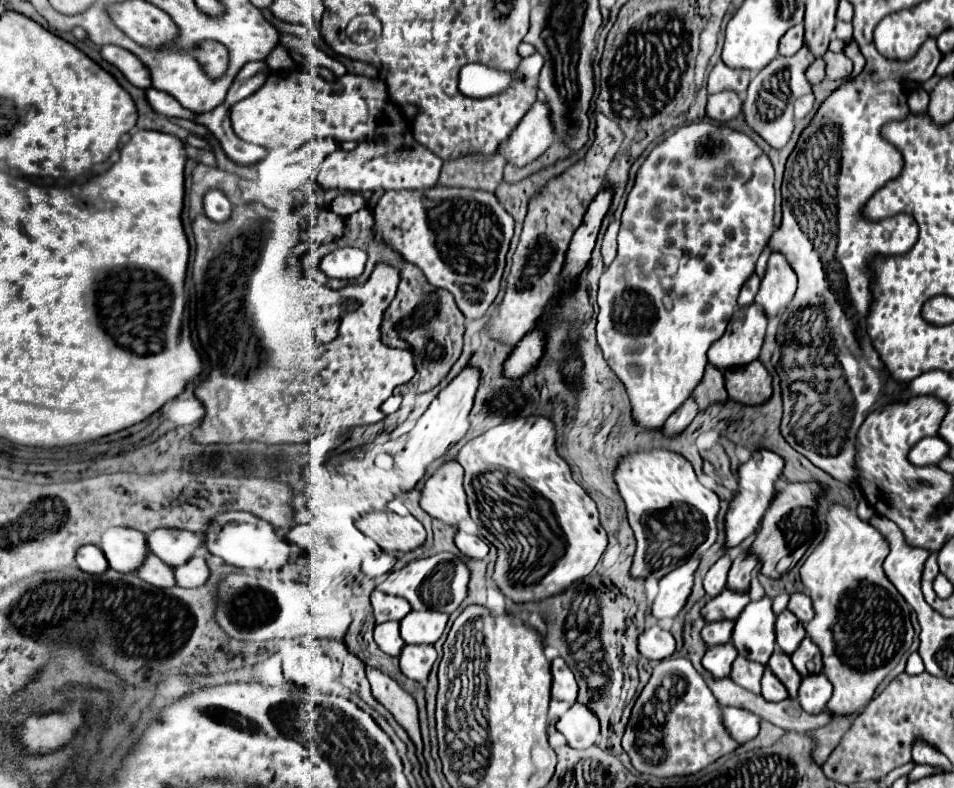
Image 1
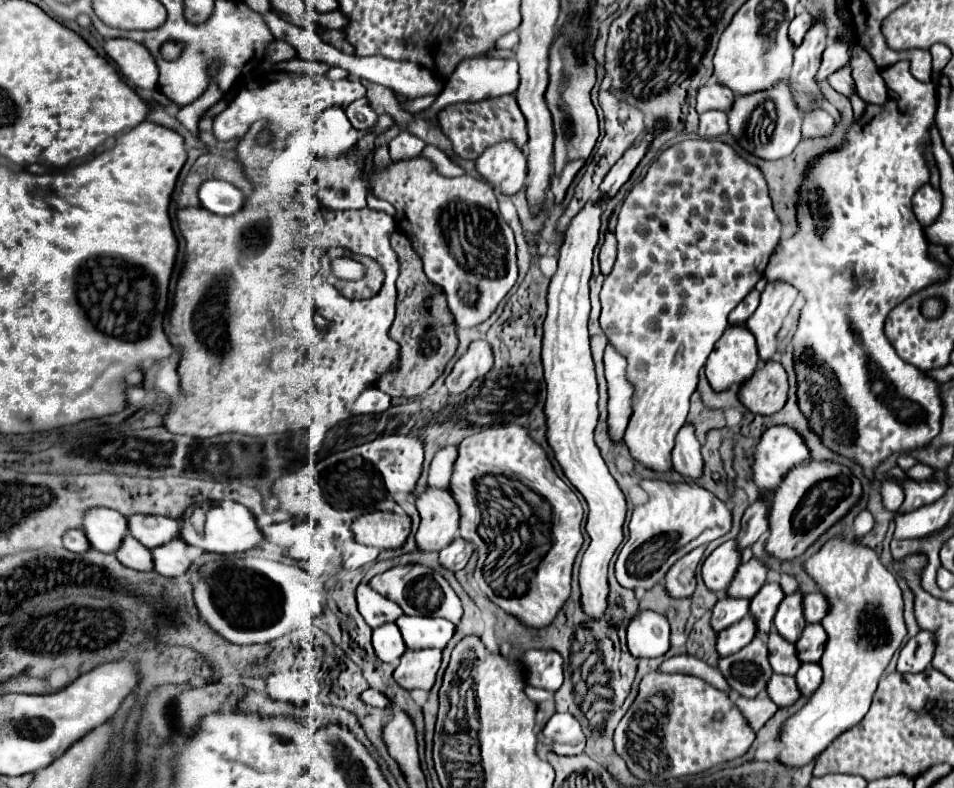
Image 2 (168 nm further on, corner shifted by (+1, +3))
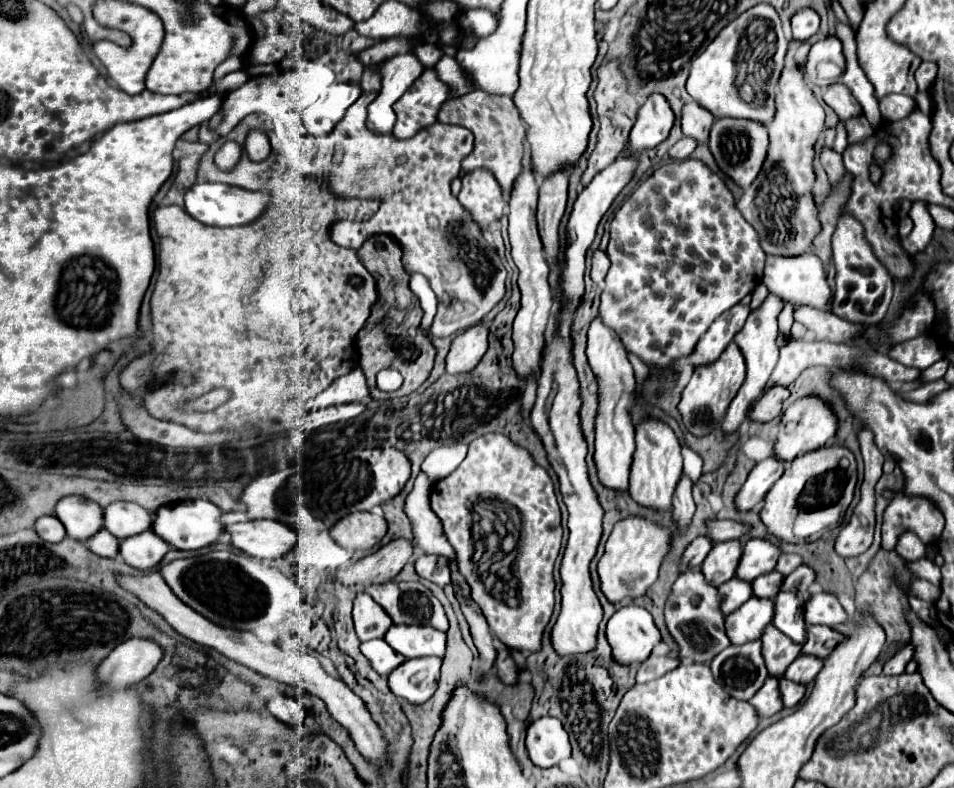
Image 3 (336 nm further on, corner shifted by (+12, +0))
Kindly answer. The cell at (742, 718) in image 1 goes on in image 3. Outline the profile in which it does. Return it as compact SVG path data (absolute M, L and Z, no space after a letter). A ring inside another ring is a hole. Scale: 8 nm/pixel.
M769 676L765 680L765 684L761 686L761 690L749 700L759 718L765 718L765 716L773 716L777 714L779 710L783 710L783 704L781 704L781 694L779 694L779 678L775 676Z

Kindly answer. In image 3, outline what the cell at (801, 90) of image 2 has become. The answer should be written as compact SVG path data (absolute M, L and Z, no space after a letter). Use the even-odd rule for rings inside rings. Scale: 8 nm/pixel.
M787 66L779 78L779 92L775 98L777 114L767 126L769 152L761 166L757 180L737 200L739 212L757 230L761 248L767 256L799 256L809 250L813 238L821 232L819 210L813 200L815 184L815 142L823 134L825 112L815 100L811 88L803 80L797 66Z

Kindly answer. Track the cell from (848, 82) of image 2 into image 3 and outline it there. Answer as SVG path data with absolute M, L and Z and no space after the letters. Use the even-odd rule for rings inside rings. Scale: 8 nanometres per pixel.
M837 82L837 84L831 84L829 88L825 88L825 94L823 94L823 100L837 112L837 116L841 120L849 120L849 118L857 118L863 114L863 108L861 104L857 102L857 98L851 94L851 90Z

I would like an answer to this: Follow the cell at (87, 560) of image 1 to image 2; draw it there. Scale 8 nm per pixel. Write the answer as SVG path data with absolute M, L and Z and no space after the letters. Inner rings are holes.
M80 529L66 531L64 537L62 537L62 541L64 541L64 547L68 551L72 551L72 553L84 553L84 549L90 549L88 539L84 537L84 531L80 531Z

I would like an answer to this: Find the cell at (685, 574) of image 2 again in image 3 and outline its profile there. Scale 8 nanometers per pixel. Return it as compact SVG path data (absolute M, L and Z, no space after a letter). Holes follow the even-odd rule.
M699 536L699 538L695 538L689 546L687 546L687 550L685 550L685 554L683 554L683 566L693 566L693 568L699 568L701 566L701 562L705 560L705 556L709 554L709 550L713 548L713 540L709 538L709 536Z

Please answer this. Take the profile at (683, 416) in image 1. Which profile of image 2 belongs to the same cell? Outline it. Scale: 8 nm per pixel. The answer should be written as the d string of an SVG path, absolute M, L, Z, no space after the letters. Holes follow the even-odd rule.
M686 423L676 433L676 447L672 449L672 463L674 469L690 479L702 475L702 457L700 457L700 443L694 437L694 427Z

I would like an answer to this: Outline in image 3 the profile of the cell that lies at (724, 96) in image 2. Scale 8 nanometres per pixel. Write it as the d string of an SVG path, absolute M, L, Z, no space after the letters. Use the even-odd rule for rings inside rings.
M689 102L683 108L683 134L697 140L699 144L703 144L709 138L709 130L713 126L715 118L711 116L711 112L707 112L705 108L699 108L695 102Z

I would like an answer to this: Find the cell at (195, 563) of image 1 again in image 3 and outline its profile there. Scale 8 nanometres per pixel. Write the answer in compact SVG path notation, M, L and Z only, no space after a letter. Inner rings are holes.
M151 530L141 532L139 536L129 536L125 540L119 540L119 556L137 570L155 568L167 554L167 550L169 544L157 538Z

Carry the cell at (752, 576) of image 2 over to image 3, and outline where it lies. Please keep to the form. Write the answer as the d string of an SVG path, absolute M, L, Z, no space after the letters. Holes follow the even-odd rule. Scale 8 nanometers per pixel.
M749 538L737 568L737 578L753 582L757 576L771 572L779 556L781 556L781 550L773 542L763 538Z

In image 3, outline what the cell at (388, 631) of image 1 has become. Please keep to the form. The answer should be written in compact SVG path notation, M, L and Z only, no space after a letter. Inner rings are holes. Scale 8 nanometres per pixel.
M369 640L361 644L361 652L369 658L373 670L381 676L389 676L393 668L397 668L399 664L403 664L407 658L401 656L399 652L393 652L393 648L389 648L389 644L385 640Z

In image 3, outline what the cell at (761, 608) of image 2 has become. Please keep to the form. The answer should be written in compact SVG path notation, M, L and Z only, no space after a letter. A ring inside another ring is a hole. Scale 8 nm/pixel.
M773 570L773 572L753 580L753 594L761 596L761 598L775 598L781 584L783 584L783 574Z

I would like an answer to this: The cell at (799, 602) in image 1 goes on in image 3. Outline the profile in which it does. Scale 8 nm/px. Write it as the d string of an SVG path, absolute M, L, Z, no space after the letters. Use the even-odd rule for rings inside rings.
M831 592L815 594L805 606L805 622L807 626L825 624L825 626L841 626L849 622L847 612L839 604L837 596Z

